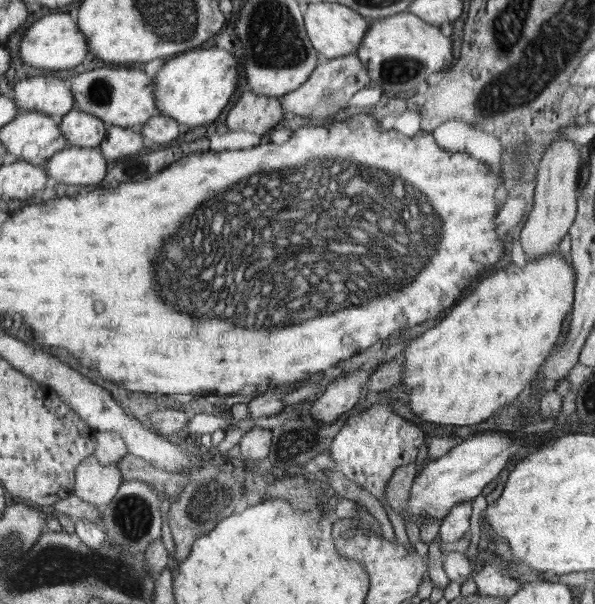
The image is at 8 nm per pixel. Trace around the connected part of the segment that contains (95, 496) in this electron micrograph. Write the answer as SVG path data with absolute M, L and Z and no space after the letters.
M91 454L77 468L76 488L72 494L101 508L111 502L122 480L122 472L117 464L102 465Z

